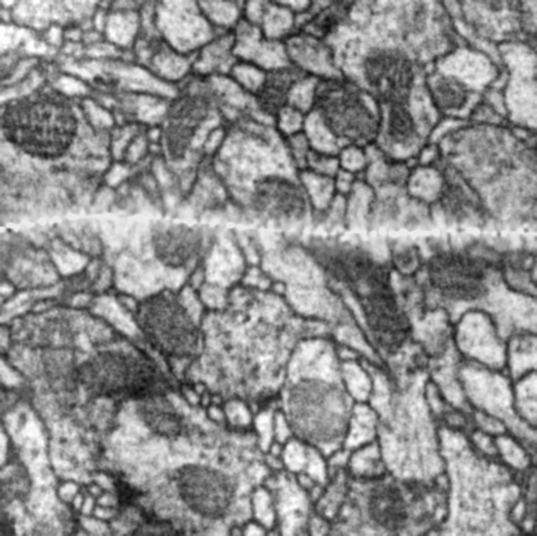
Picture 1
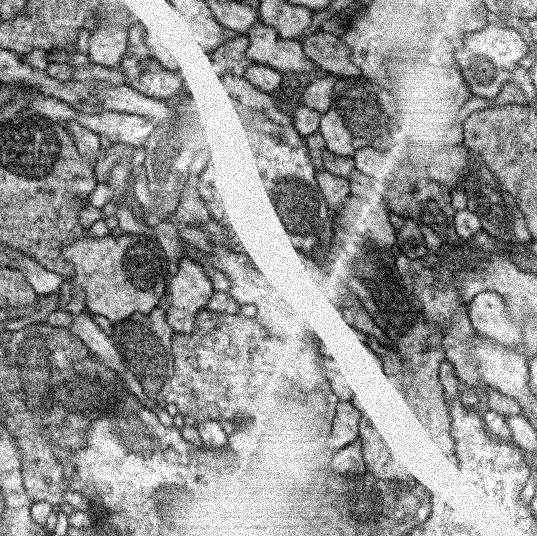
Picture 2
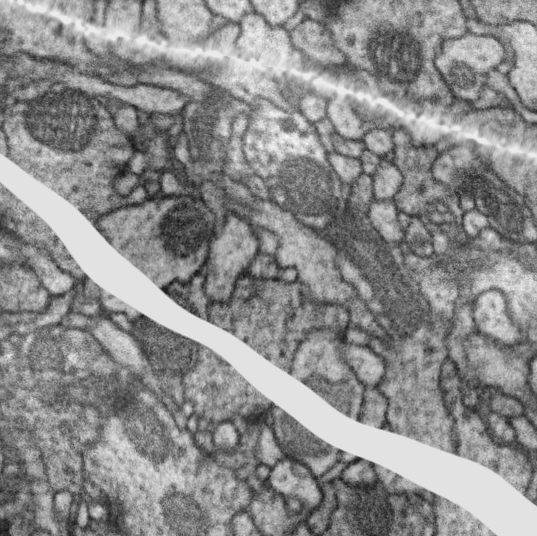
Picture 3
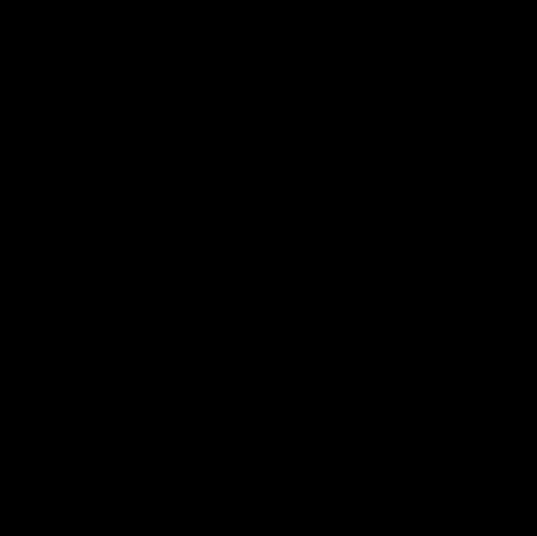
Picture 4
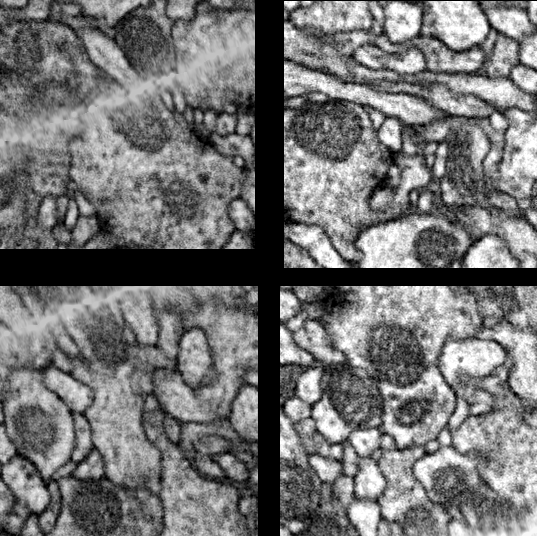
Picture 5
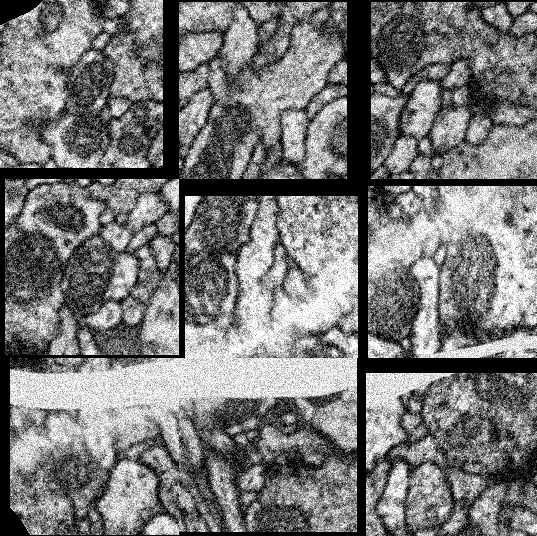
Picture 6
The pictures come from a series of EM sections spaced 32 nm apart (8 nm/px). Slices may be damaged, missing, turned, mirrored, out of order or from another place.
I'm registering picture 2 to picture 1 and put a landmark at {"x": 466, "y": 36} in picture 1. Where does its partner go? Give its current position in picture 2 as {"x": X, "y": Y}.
{"x": 498, "y": 13}

